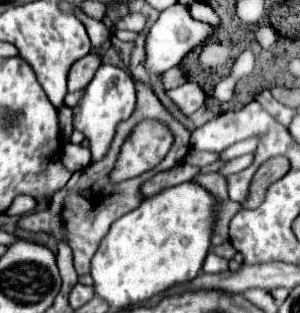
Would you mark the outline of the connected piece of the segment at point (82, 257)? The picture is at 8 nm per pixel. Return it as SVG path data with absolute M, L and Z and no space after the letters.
M134 80L136 84L136 108L132 112L132 116L128 120L122 120L118 126L116 126L116 136L112 140L112 146L108 148L108 154L98 160L98 162L92 162L88 164L86 168L78 170L72 174L70 182L66 184L64 190L60 190L52 202L48 204L48 208L42 208L38 212L32 212L32 214L26 214L18 220L18 228L22 230L30 230L30 232L46 232L50 234L56 242L66 242L70 244L72 248L72 254L74 254L74 268L78 272L78 276L84 276L90 272L90 260L96 252L96 248L100 246L102 238L108 234L110 226L114 220L118 220L122 214L128 214L130 210L138 208L144 200L142 192L140 192L140 186L152 178L152 172L146 172L138 178L132 178L132 180L126 180L126 182L120 182L120 184L112 184L108 180L108 174L110 170L114 168L114 162L116 162L116 156L118 156L118 150L124 142L124 134L130 134L130 130L144 118L158 118L162 122L168 124L168 128L172 130L174 134L174 144L170 148L170 152L166 154L166 158L154 168L154 174L158 172L164 172L164 170L170 170L170 168L176 168L180 162L184 162L184 156L188 154L190 150L190 130L184 128L164 106L162 102L156 98L154 94L154 88L150 84L144 84L144 82L138 82Z

